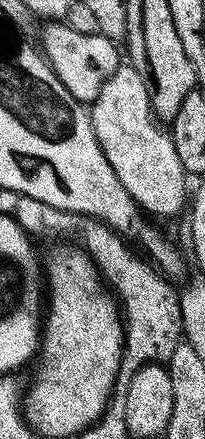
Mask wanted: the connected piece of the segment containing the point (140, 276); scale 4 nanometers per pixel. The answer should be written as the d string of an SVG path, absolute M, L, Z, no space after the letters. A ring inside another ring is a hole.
M18 197L16 219L31 234L37 233L39 228L40 231L51 232L54 236L75 236L79 240L75 241L94 260L102 280L116 297L124 317L125 348L118 372L119 389L124 390L128 386L132 374L136 374L140 366L169 361L172 350L176 350L184 336L182 297L179 289L174 289L170 285L173 283L163 276L149 259L139 255L127 241L101 220L80 216L77 212L56 210L56 206L48 206L36 198Z

